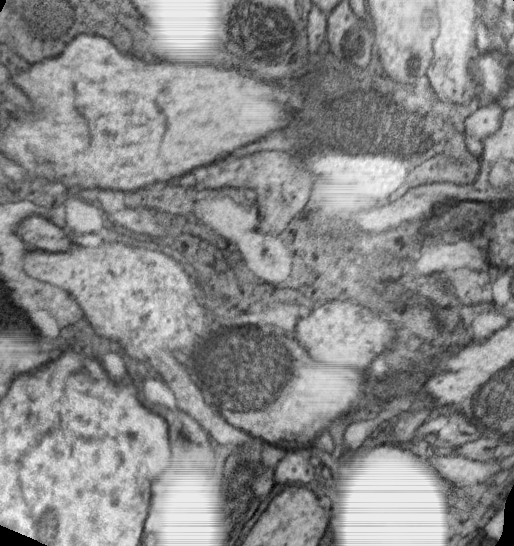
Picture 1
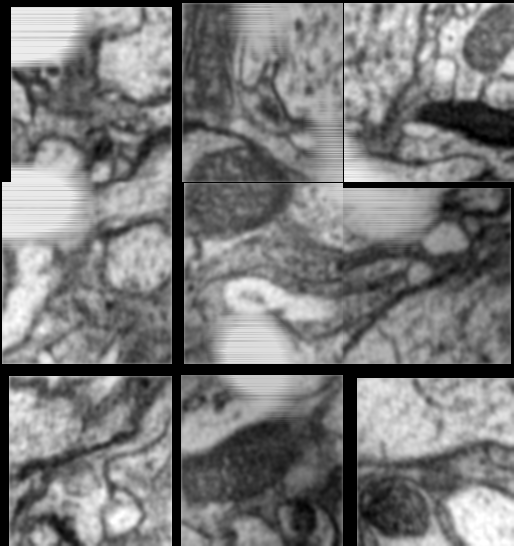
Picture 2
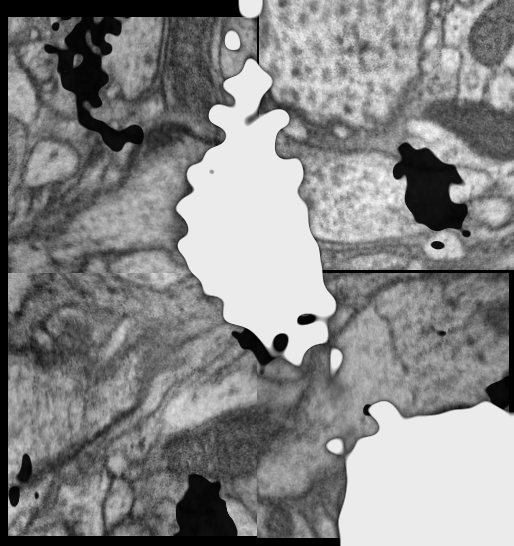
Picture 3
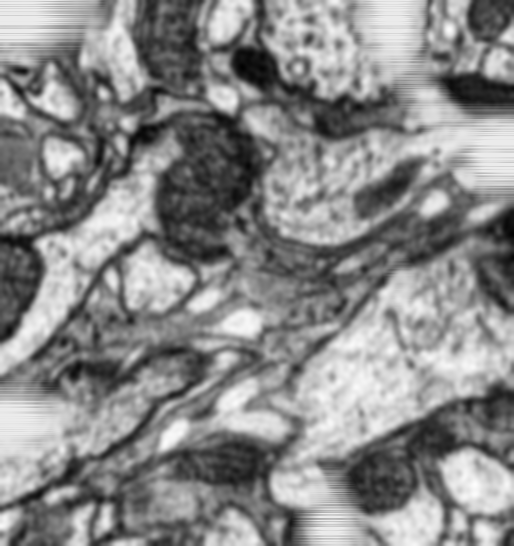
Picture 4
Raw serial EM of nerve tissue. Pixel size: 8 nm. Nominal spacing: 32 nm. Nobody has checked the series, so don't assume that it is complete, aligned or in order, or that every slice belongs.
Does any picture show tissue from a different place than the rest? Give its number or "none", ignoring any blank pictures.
none

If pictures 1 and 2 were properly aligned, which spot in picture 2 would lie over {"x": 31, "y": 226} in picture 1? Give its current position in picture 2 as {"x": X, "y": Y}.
{"x": 493, "y": 200}

